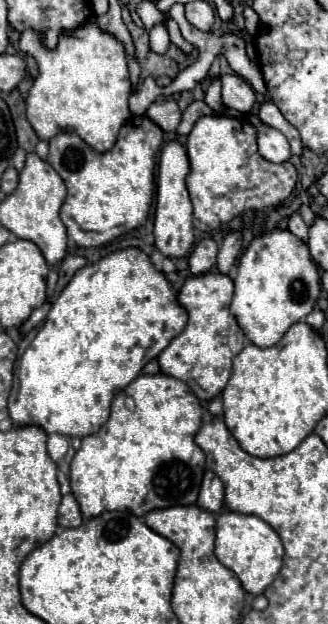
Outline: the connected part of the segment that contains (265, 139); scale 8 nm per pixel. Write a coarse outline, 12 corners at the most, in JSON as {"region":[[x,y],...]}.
{"region":[[248,120],[258,130],[258,148],[268,162],[286,162],[290,144],[282,132]]}

